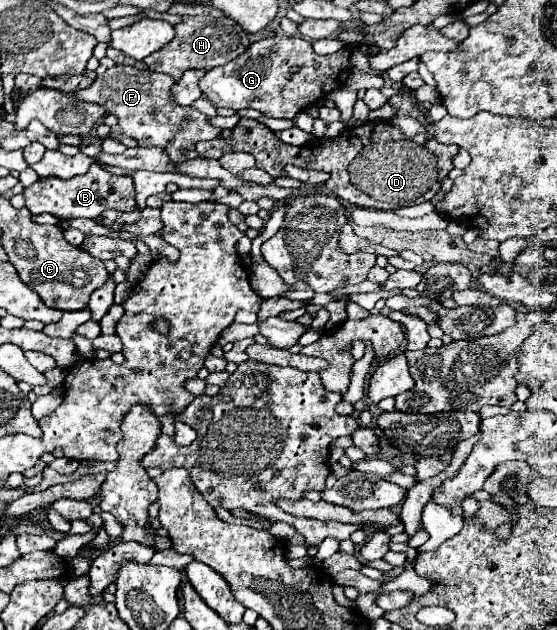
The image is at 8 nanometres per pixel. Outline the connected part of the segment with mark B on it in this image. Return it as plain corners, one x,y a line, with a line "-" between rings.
94,162
90,170
82,176
74,176
70,180
62,178
38,178
32,186
24,190
26,196
26,208
32,214
54,214
60,220
72,220
72,218
98,218
104,210
116,208
122,212
134,212
136,206
136,190
130,176
116,176
106,170
102,162

